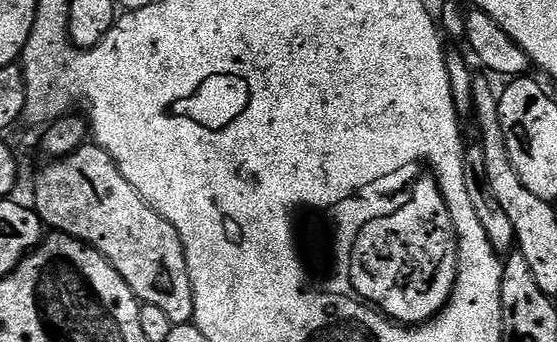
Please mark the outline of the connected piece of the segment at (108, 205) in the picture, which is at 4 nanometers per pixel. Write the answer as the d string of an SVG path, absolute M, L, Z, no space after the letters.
M87 144L66 158L51 161L38 174L38 183L34 186L32 205L42 217L43 223L51 231L67 234L86 245L94 247L110 261L112 268L124 276L128 288L132 288L139 303L156 304L172 320L175 326L185 326L194 320L194 293L190 283L190 273L186 263L186 250L182 246L176 228L164 216L160 216L147 202L124 180L120 168L97 144Z

